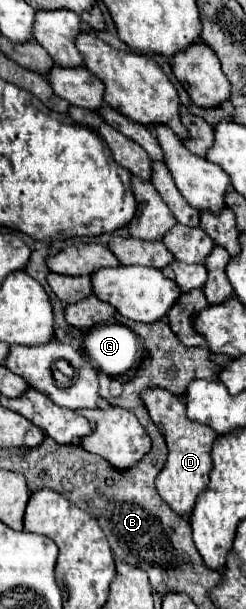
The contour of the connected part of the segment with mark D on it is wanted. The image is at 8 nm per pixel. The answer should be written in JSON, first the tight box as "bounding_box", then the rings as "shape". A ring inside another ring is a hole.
{"bounding_box":[141,388,219,516],"shape":[[[149,388],[141,392],[141,398],[149,410],[151,420],[155,422],[155,426],[161,430],[163,438],[167,440],[167,462],[161,470],[161,474],[155,480],[157,492],[159,496],[181,516],[189,516],[197,496],[207,488],[209,484],[209,474],[213,468],[211,462],[211,446],[217,440],[219,434],[215,434],[215,430],[211,430],[205,424],[199,422],[191,422],[185,414],[185,404],[181,402],[181,398],[173,396],[171,392],[163,390],[163,388]]]}

